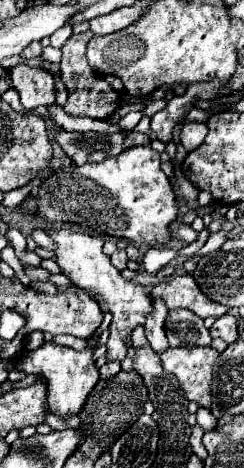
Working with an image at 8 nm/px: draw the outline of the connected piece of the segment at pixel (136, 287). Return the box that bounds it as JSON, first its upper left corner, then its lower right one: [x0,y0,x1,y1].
[50,229,152,361]

